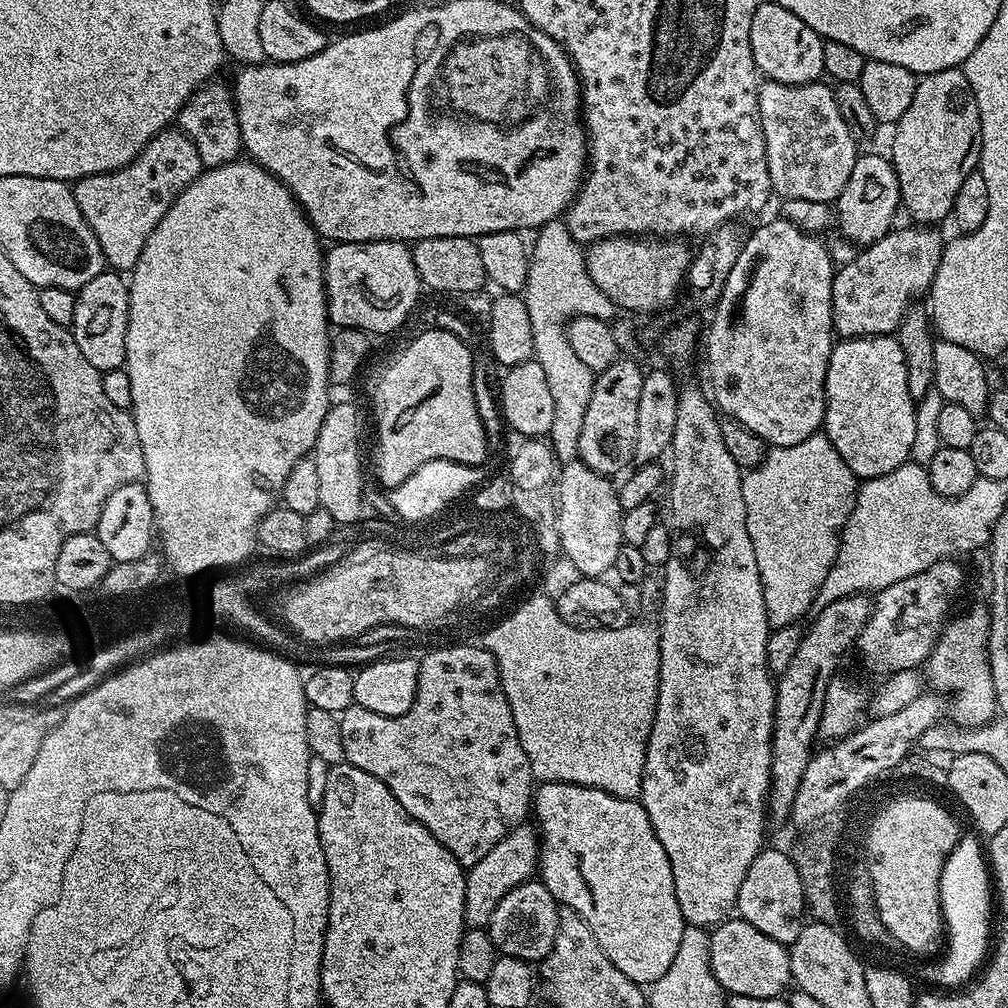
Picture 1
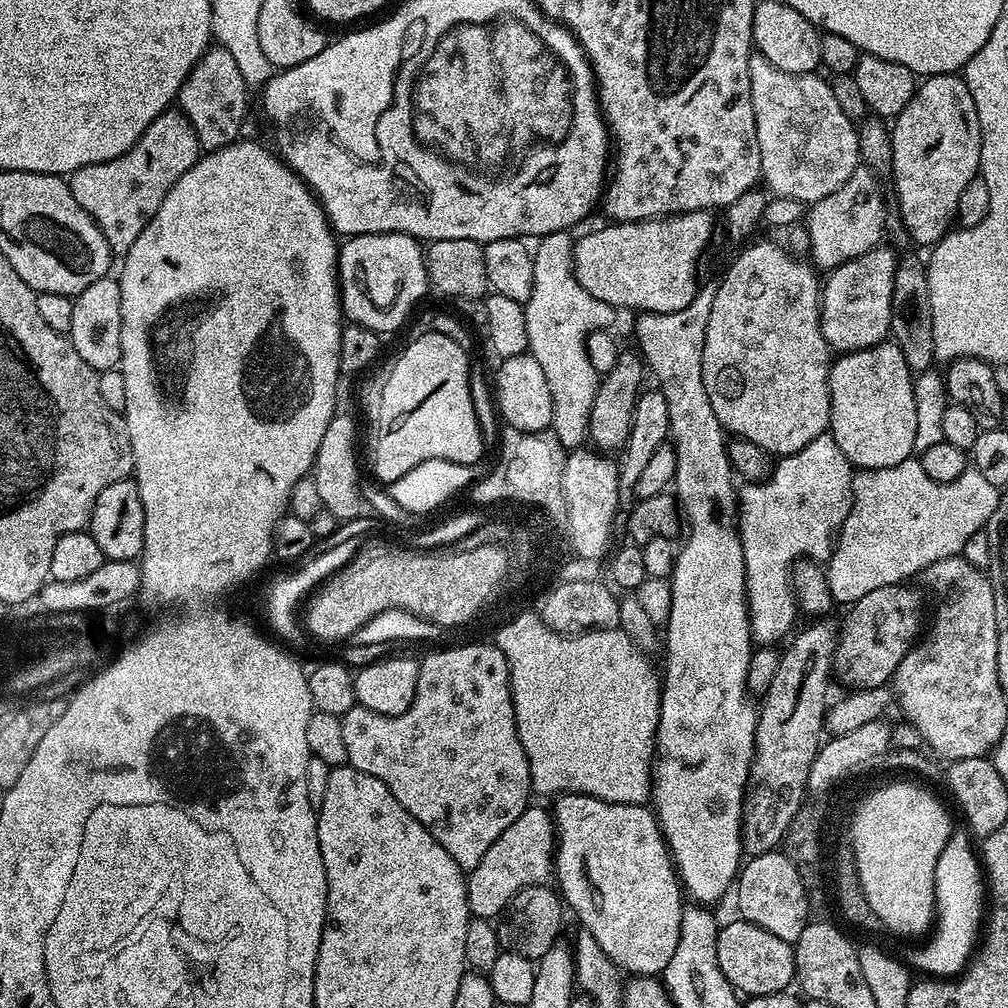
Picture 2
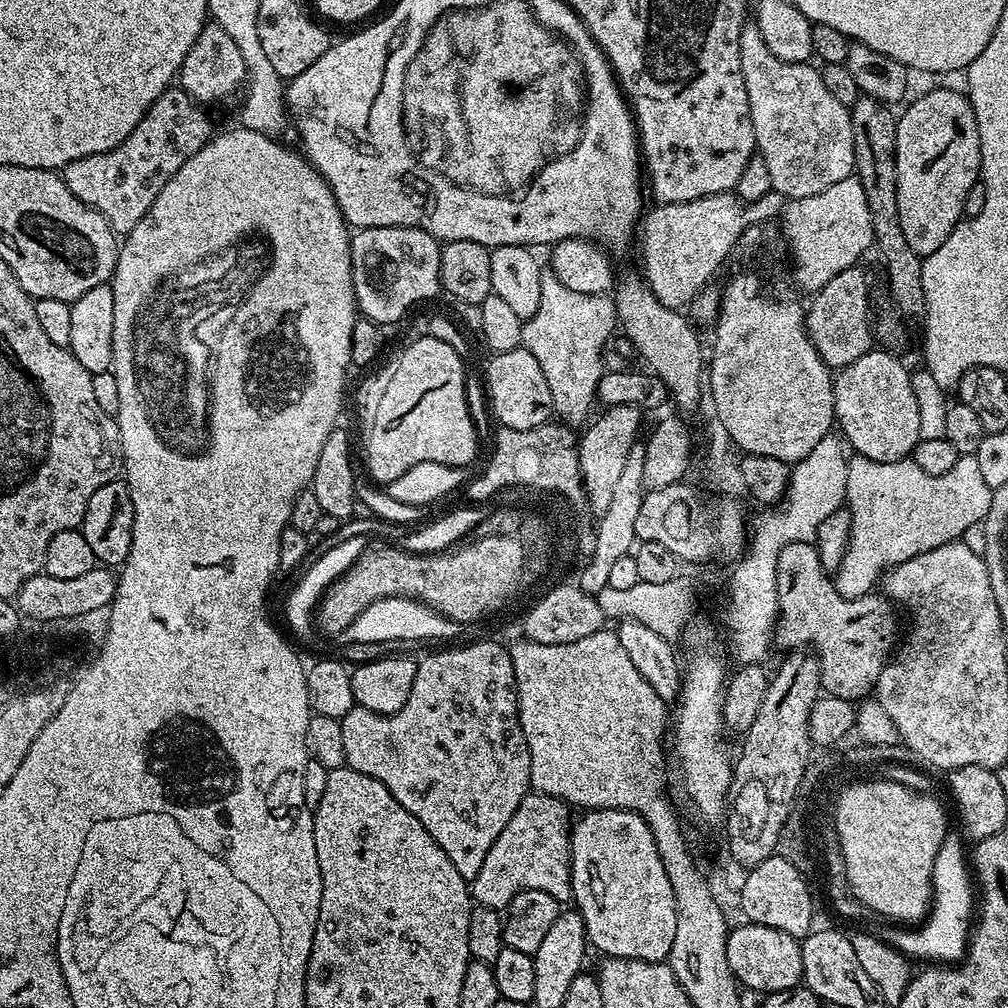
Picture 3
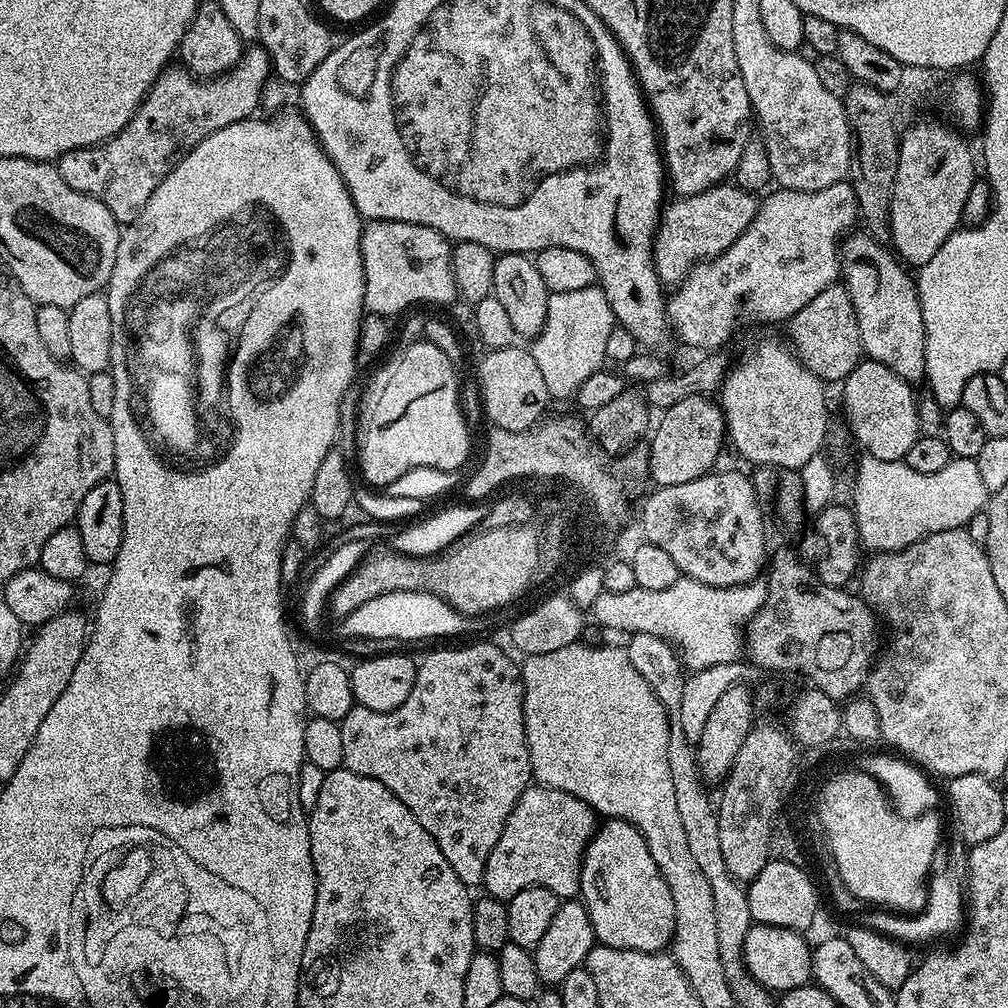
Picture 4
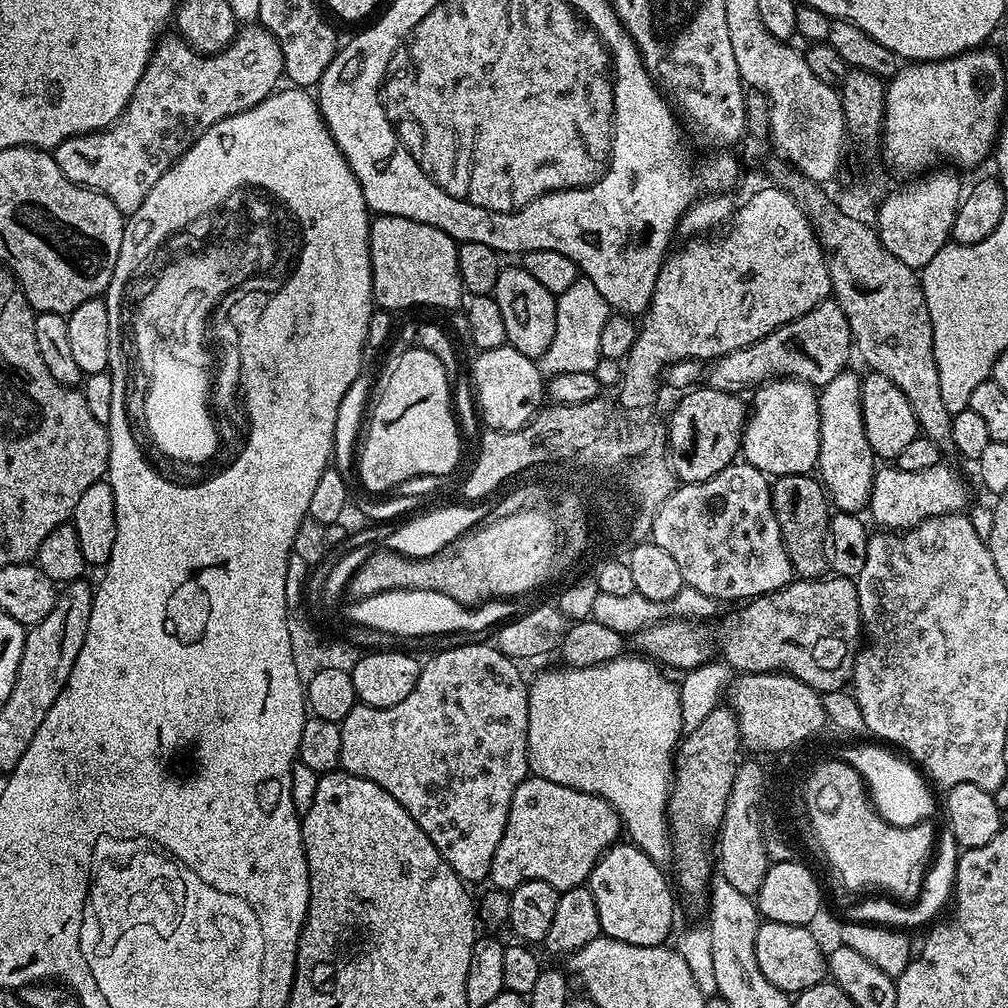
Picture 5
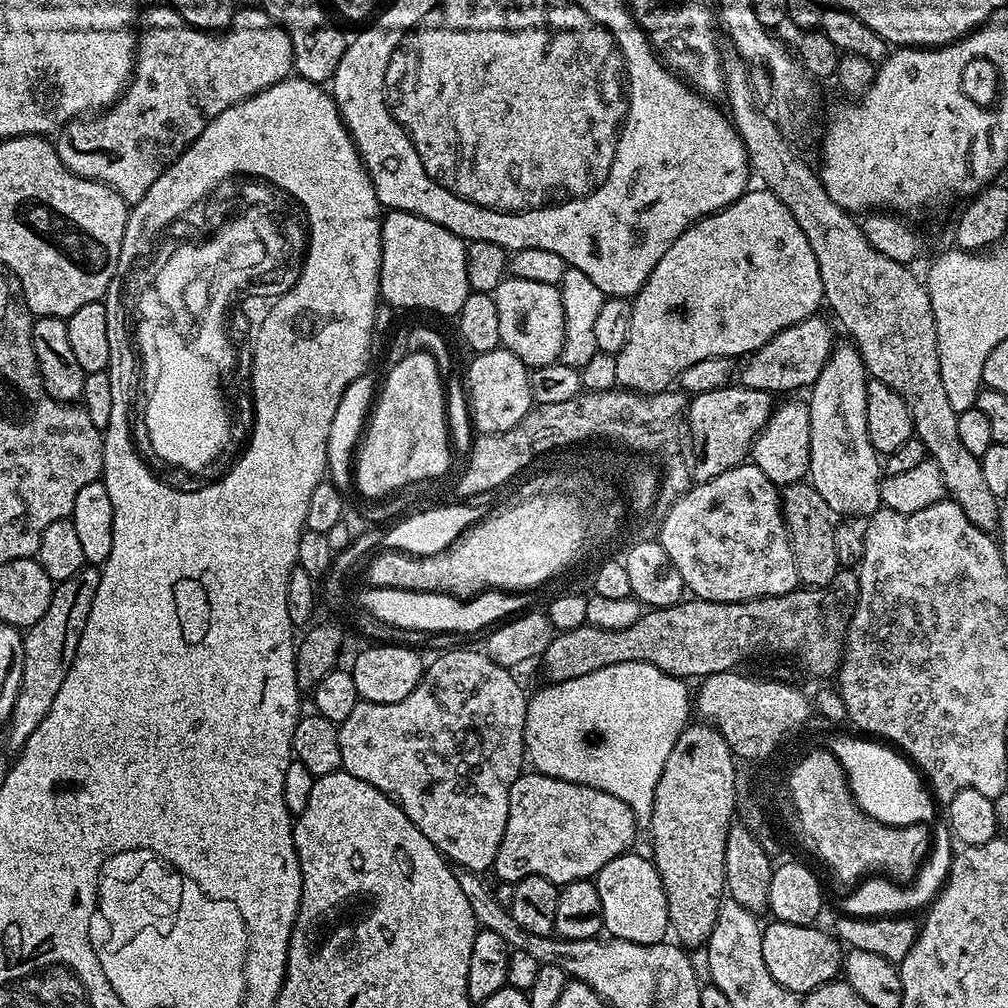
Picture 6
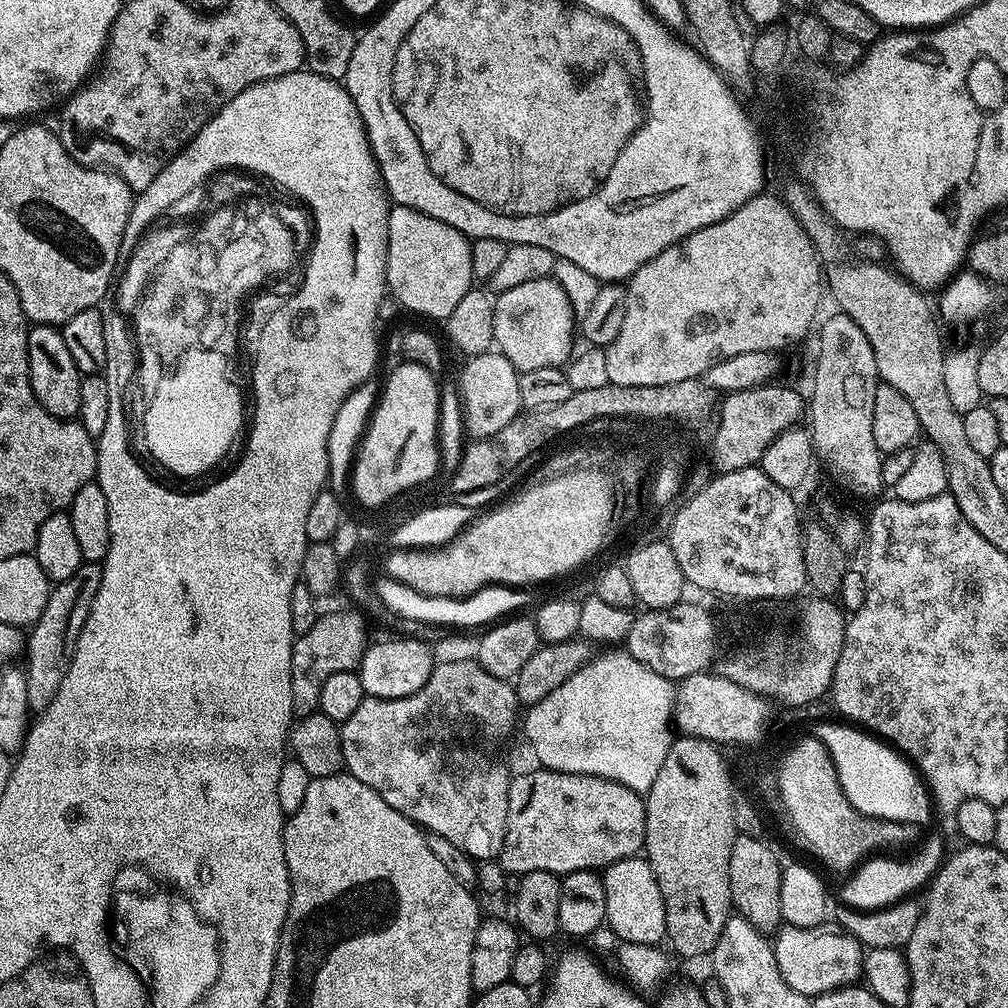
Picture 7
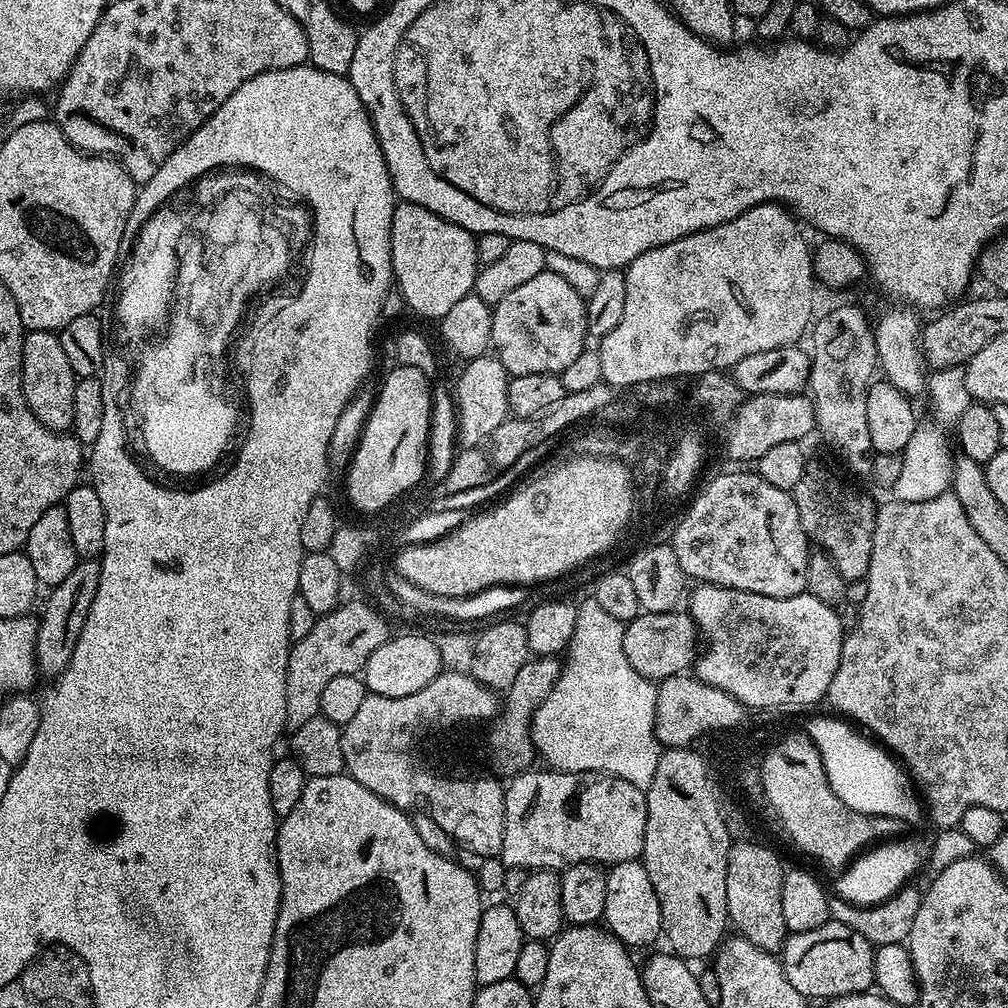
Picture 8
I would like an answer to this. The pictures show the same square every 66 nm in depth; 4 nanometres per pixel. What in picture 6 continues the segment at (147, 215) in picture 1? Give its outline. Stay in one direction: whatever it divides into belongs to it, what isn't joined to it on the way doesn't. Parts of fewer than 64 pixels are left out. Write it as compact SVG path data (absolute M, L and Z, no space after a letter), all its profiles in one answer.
M164 4L145 12L143 9L139 17L136 62L132 65L132 79L120 93L120 99L99 114L68 121L54 136L58 158L62 158L71 172L110 186L129 206L142 199L146 190L158 182L160 175L192 145L206 126L210 126L214 118L218 118L218 114L222 114L222 110L289 79L294 72L288 31L274 23L263 7L237 7L230 26L215 33L190 26L175 8Z

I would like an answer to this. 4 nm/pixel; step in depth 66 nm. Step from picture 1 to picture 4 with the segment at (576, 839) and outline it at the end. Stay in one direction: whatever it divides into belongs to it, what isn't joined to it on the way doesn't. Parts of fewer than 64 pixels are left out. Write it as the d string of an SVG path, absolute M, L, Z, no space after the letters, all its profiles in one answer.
M608 818L597 827L584 852L578 896L589 912L599 943L617 947L618 950L646 952L663 952L671 945L674 934L674 898L670 898L670 886L666 886L666 878L662 878L654 863L650 846L646 846L646 838L642 838L640 831L630 822Z

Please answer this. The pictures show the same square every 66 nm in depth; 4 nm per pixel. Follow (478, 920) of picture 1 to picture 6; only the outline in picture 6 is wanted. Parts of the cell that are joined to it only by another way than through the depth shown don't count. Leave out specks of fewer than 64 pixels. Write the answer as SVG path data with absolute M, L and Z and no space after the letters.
M528 770L510 786L510 814L494 873L508 886L527 876L541 876L557 886L575 880L591 881L606 862L614 862L633 847L636 831L636 815L622 798Z

